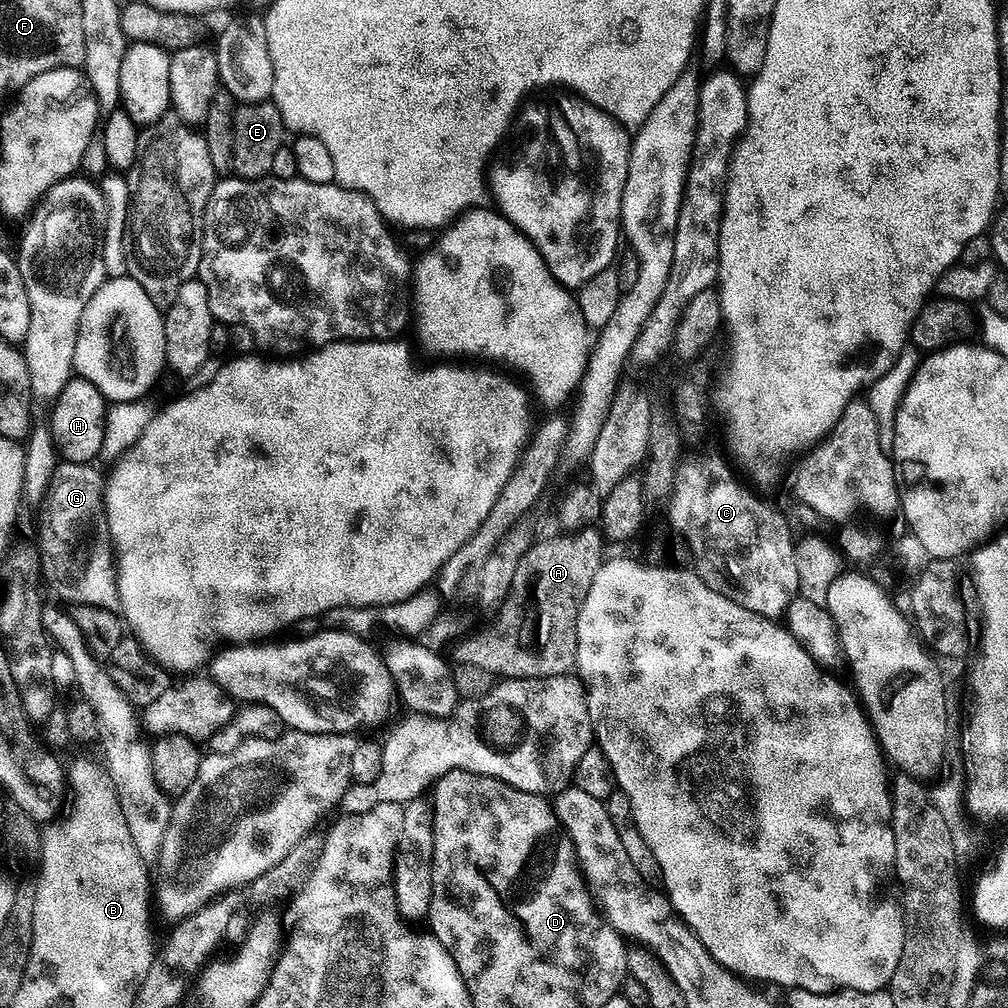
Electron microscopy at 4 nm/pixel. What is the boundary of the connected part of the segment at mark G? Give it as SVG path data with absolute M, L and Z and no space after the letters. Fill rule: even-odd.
M69 460L57 463L43 489L44 505L40 508L40 571L43 579L52 582L57 594L79 606L115 609L118 604L116 594L116 567L112 560L110 536L104 533L104 487L102 476L92 469L91 463L75 464Z

